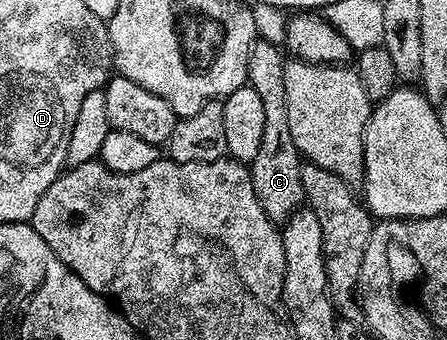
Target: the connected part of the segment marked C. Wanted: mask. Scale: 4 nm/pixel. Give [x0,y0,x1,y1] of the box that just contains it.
[247,39,305,223]

